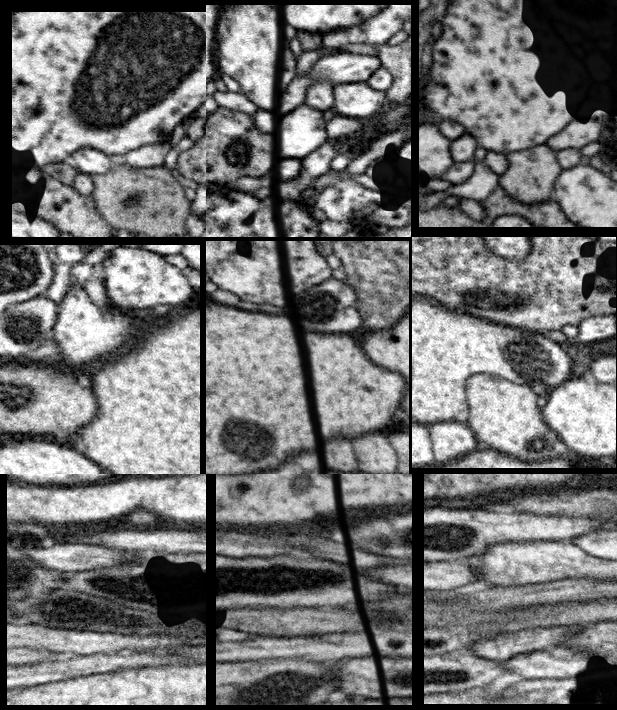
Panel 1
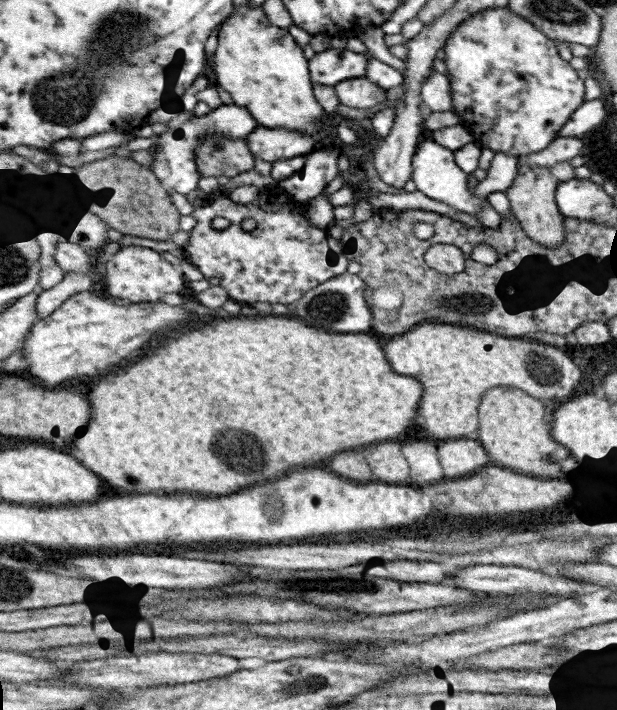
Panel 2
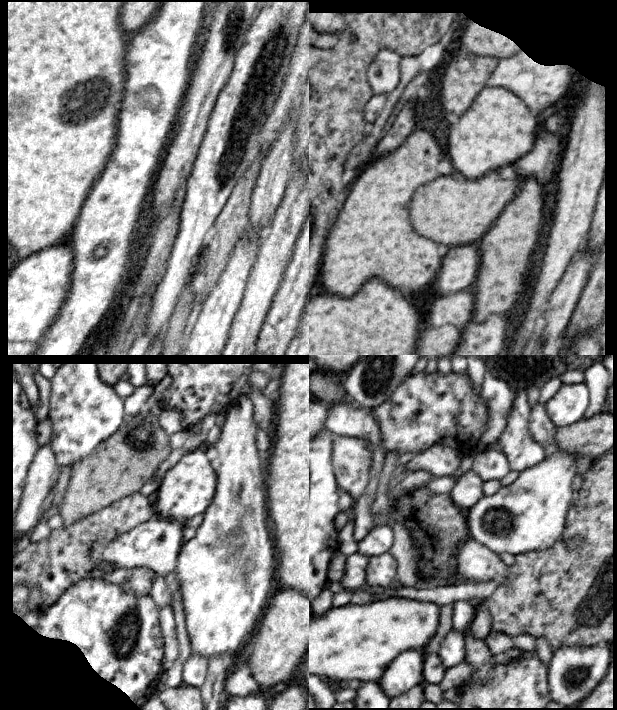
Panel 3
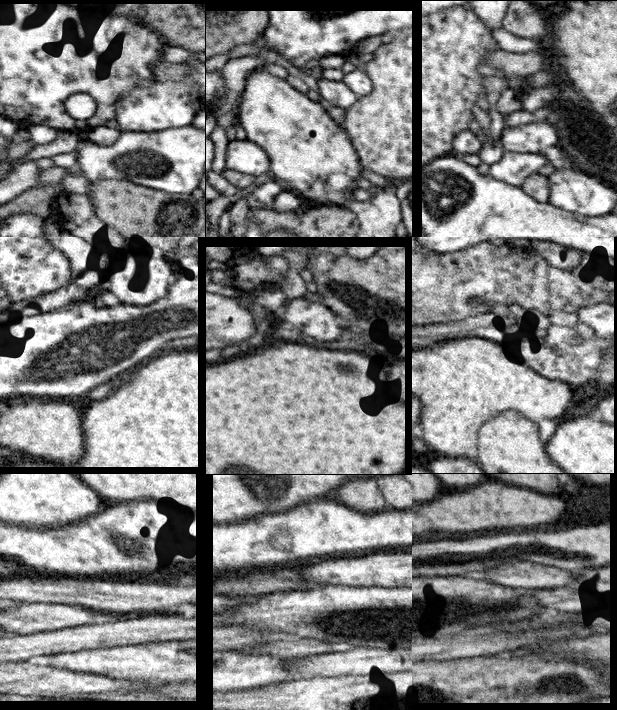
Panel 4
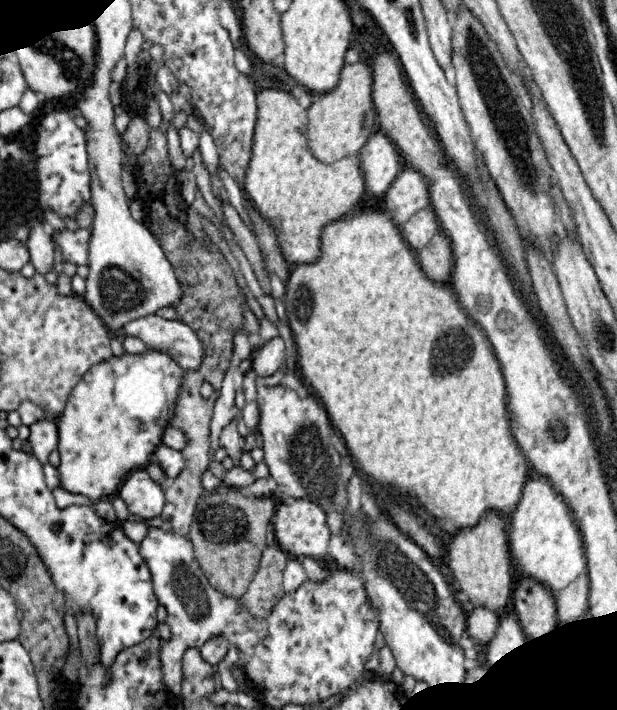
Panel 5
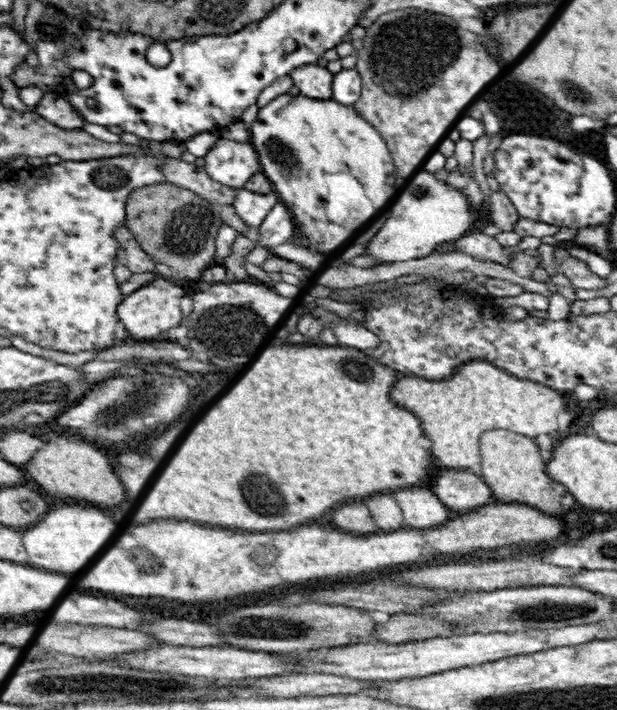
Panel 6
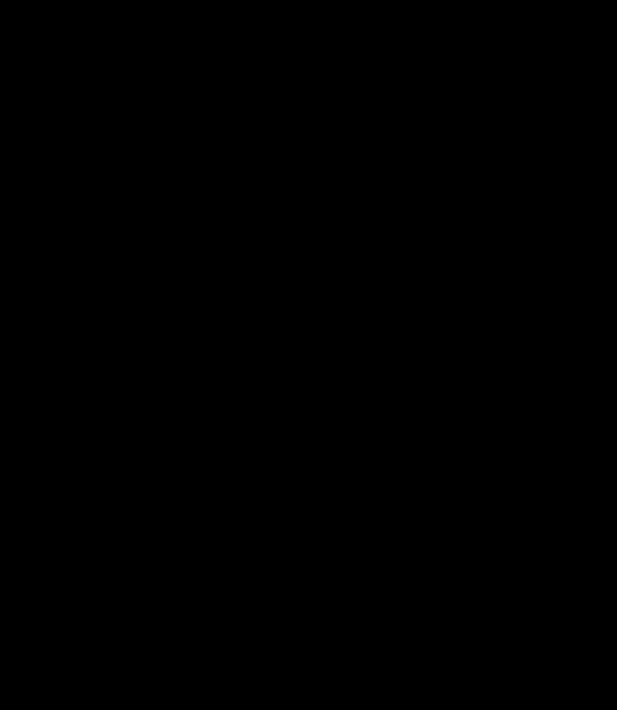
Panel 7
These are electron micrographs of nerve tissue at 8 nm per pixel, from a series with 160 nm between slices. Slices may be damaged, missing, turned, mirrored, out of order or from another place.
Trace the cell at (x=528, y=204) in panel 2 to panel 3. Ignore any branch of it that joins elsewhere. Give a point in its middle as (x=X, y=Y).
(x=591, y=439)

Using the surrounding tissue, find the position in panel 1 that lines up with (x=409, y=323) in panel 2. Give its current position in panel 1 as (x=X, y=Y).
(x=392, y=328)

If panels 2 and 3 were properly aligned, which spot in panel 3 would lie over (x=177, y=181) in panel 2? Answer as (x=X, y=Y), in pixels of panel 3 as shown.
(x=109, y=418)

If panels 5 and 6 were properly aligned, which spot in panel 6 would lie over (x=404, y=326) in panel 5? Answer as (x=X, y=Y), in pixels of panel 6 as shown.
(x=296, y=449)

